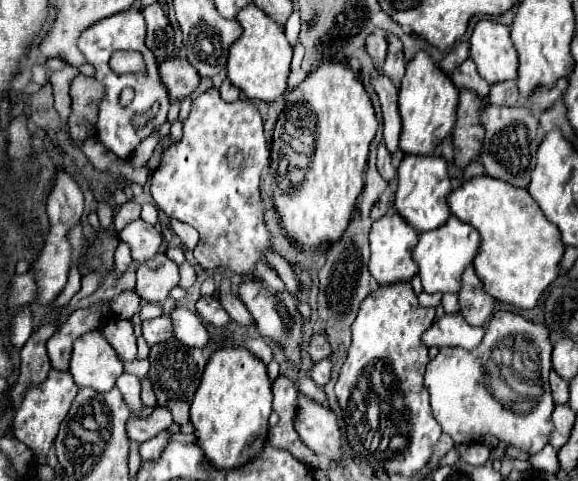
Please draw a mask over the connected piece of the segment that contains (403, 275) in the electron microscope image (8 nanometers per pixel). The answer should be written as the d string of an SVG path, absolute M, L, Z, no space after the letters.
M390 213L378 221L374 221L372 231L370 231L370 263L368 269L372 277L378 281L378 285L392 285L392 283L402 283L410 281L418 273L418 265L414 265L412 259L412 249L418 241L418 233L398 215Z

